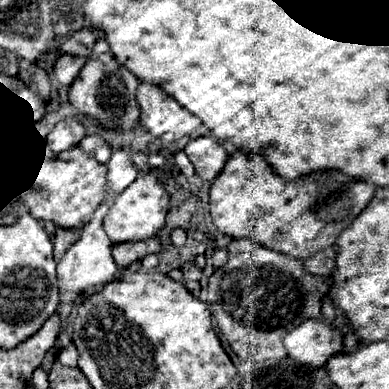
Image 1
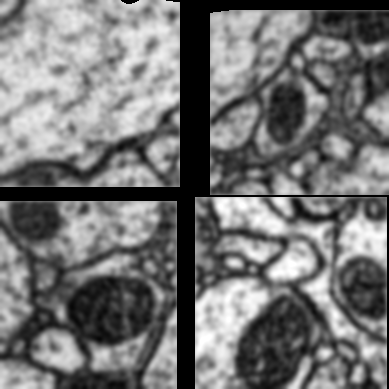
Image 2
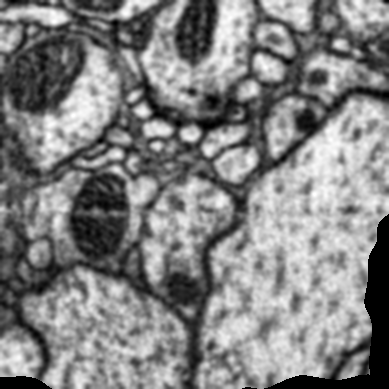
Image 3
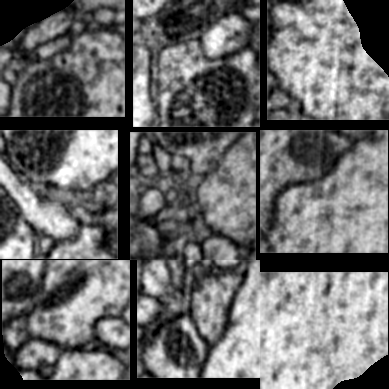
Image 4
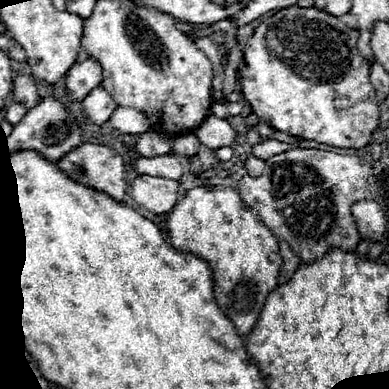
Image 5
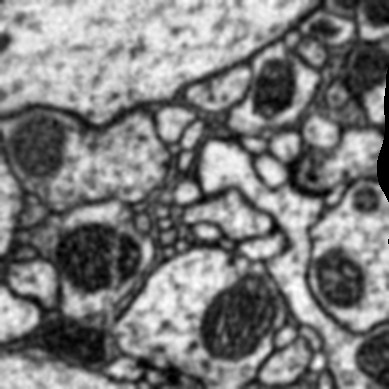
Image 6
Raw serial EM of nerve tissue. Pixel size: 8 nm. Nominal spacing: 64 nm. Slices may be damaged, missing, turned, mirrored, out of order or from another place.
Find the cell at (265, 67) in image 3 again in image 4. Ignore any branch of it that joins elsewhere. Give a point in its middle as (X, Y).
(142, 310)

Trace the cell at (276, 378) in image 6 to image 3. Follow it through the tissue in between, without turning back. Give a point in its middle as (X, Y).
(6, 37)

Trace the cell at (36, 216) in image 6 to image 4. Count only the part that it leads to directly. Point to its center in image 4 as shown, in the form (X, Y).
(277, 99)

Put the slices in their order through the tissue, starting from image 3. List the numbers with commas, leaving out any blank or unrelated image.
3, 5, 4, 1, 2, 6

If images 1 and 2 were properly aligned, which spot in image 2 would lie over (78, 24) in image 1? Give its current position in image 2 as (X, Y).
(312, 28)

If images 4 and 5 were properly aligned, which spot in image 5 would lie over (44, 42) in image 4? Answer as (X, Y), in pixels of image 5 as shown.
(382, 56)

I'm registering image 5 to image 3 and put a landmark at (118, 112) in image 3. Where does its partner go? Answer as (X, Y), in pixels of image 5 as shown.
(250, 106)

